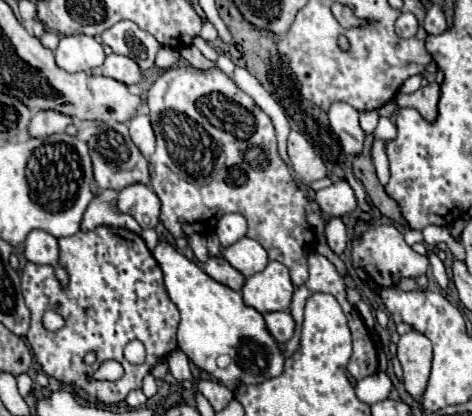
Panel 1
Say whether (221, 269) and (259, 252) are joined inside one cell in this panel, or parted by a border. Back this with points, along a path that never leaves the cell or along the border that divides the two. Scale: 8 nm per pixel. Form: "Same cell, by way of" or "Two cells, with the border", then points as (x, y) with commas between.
Two cells, with the border (221, 255), (235, 270), (241, 272), (246, 279)

